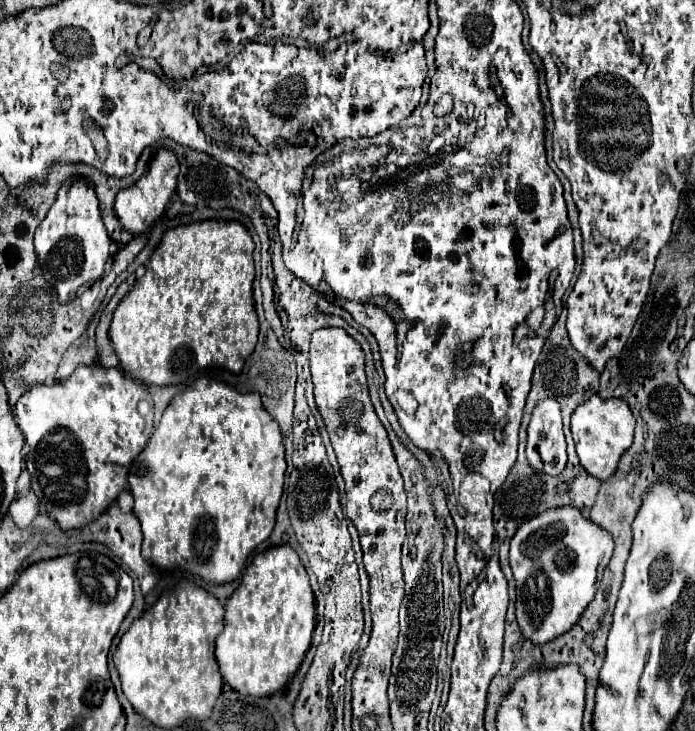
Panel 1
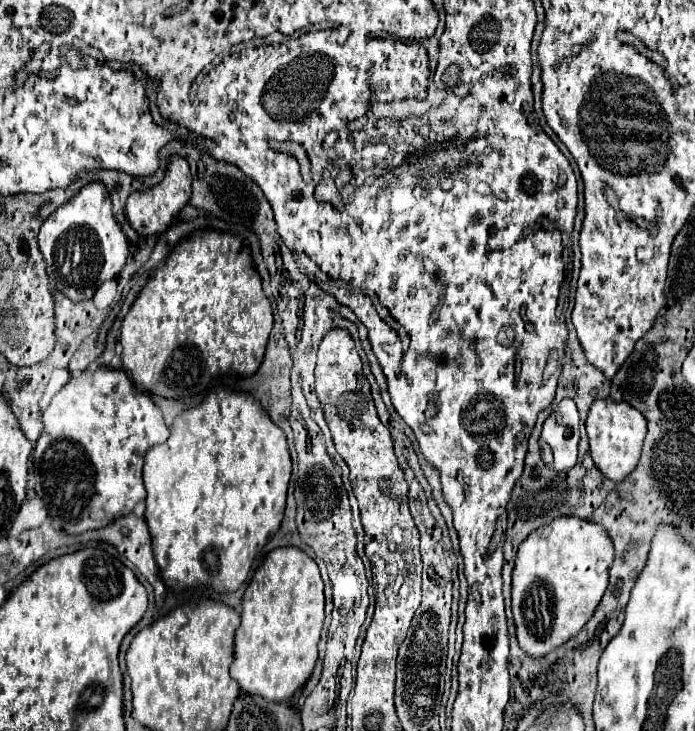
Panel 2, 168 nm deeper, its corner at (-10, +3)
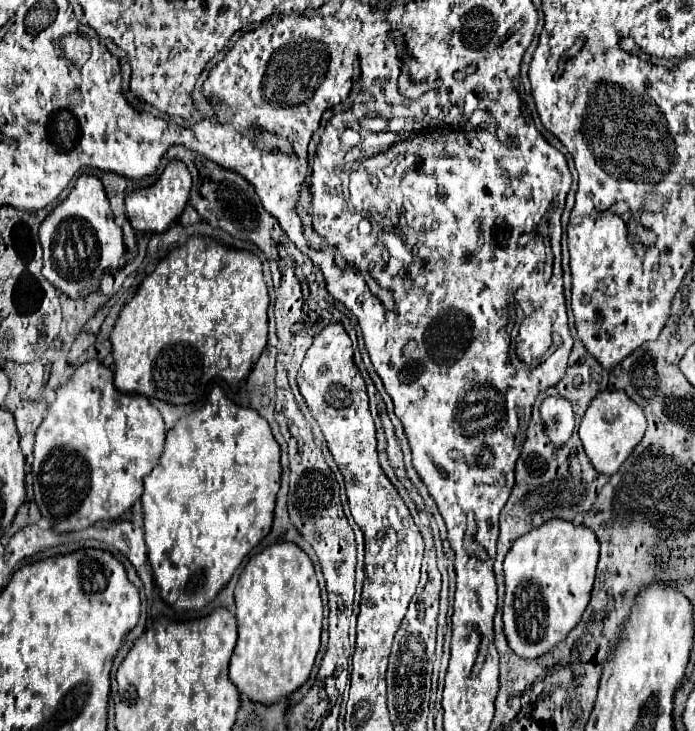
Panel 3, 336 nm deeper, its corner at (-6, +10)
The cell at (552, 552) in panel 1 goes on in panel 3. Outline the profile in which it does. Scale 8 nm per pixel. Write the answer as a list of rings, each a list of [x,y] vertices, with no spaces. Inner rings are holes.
[[[559,518],[545,522],[543,526],[531,530],[527,536],[517,538],[517,542],[513,542],[503,564],[505,570],[503,624],[509,648],[517,656],[525,660],[537,658],[547,650],[551,650],[557,642],[561,642],[571,632],[571,628],[577,626],[589,604],[597,562],[599,562],[599,540],[595,538],[595,532],[583,524],[563,522]]]

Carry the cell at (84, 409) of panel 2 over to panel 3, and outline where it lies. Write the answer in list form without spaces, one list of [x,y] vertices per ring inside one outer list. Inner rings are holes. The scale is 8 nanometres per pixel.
[[[99,360],[81,364],[67,384],[55,390],[55,400],[49,406],[47,418],[35,434],[35,460],[31,466],[35,502],[53,526],[55,532],[83,530],[99,520],[119,518],[143,494],[143,478],[153,470],[163,452],[165,428],[163,418],[151,402],[141,394],[119,392],[113,386],[113,372]]]

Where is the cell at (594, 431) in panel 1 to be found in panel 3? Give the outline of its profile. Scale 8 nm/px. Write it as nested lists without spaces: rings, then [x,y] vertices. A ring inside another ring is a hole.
[[[603,390],[603,394],[597,394],[583,420],[579,426],[579,438],[585,446],[585,452],[593,464],[593,468],[599,474],[615,474],[619,470],[619,466],[625,462],[625,458],[631,454],[631,450],[641,442],[643,432],[645,432],[645,416],[643,410],[631,402],[631,398],[627,398],[627,394],[623,390]]]

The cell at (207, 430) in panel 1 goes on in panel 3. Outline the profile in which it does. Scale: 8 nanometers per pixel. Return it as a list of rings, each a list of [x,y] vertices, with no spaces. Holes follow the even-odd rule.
[[[215,386],[211,390],[211,396],[203,408],[199,408],[191,414],[185,414],[183,418],[179,418],[179,422],[171,430],[167,430],[165,450],[163,450],[159,462],[155,464],[155,468],[151,470],[151,474],[145,476],[145,492],[141,496],[141,504],[143,504],[143,518],[145,518],[143,530],[145,530],[145,542],[147,542],[147,556],[149,556],[149,564],[153,568],[153,578],[155,578],[155,584],[159,588],[159,596],[167,604],[171,604],[177,612],[197,610],[197,608],[203,608],[207,602],[211,602],[217,596],[217,592],[227,586],[233,572],[239,568],[239,564],[251,552],[251,548],[255,544],[259,544],[259,540],[263,536],[269,534],[269,528],[273,522],[275,496],[277,496],[279,486],[281,486],[281,462],[279,460],[281,460],[281,450],[271,434],[269,422],[257,410],[243,408],[243,406],[235,404],[233,400],[229,400],[219,386]]]

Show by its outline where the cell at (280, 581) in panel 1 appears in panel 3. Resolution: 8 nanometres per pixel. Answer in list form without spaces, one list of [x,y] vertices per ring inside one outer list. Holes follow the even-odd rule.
[[[275,542],[255,554],[235,588],[239,640],[231,656],[229,678],[253,702],[273,704],[293,694],[311,674],[319,652],[323,604],[311,558],[293,542]]]

